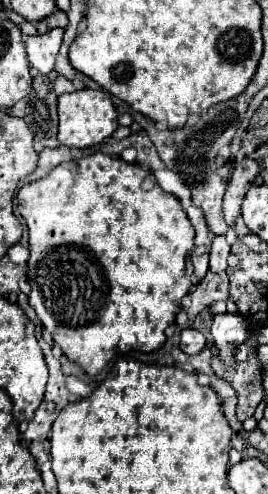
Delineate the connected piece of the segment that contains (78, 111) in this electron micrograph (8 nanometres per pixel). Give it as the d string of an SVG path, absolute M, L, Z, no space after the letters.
M81 89L59 97L59 143L67 147L93 147L103 143L119 127L111 95L103 89Z

